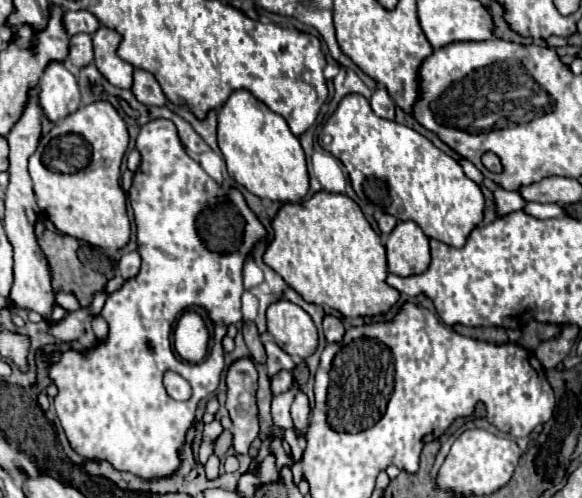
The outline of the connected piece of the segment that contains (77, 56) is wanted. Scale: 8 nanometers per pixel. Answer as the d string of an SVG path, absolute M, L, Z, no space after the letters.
M76 34L70 38L70 48L68 48L68 60L76 68L84 68L92 62L92 36L90 34Z

